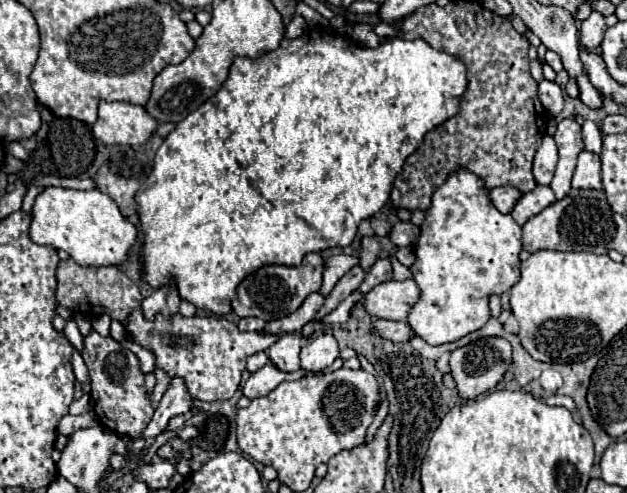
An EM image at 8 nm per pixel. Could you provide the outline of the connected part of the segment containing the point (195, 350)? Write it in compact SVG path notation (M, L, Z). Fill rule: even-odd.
M141 308L123 320L123 328L135 344L155 354L157 368L165 370L169 378L183 378L191 398L201 402L229 400L239 388L245 358L267 350L279 338L279 334L241 332L231 320L213 314L185 318L177 312L175 316L155 316L155 320L147 320Z

